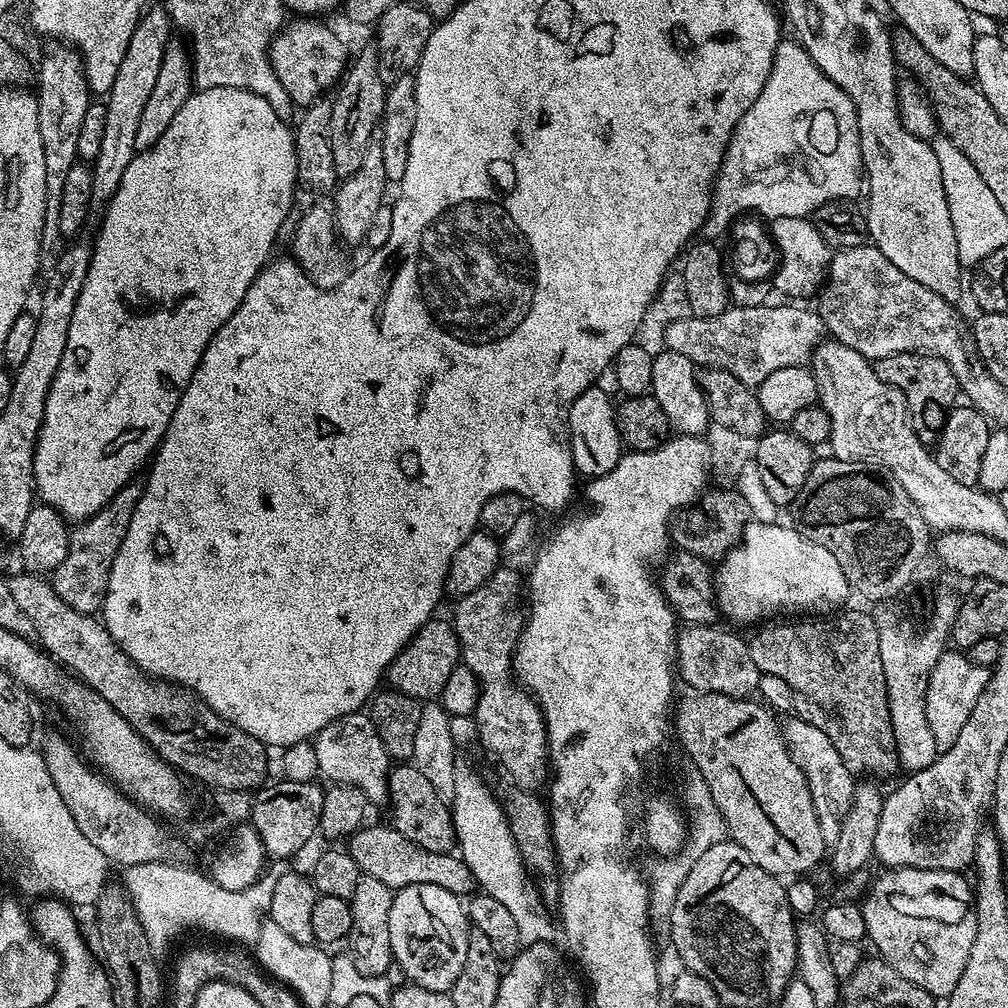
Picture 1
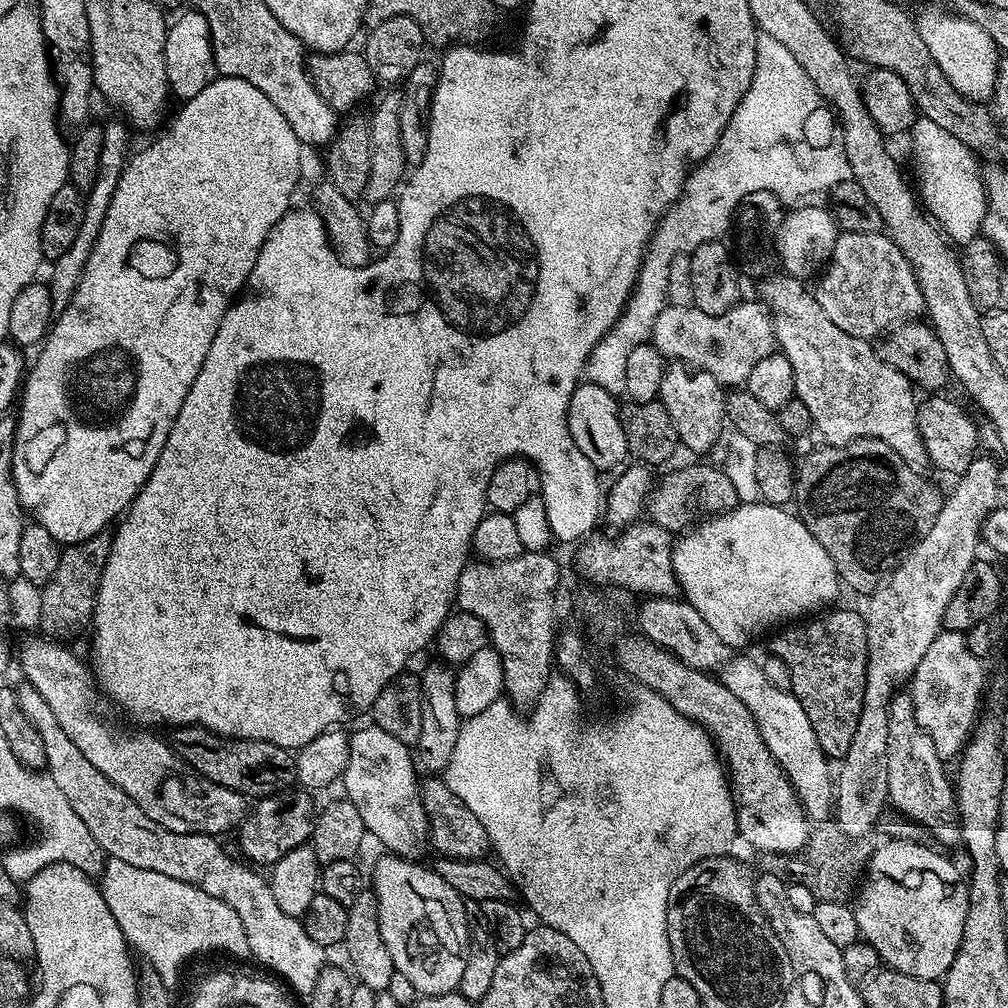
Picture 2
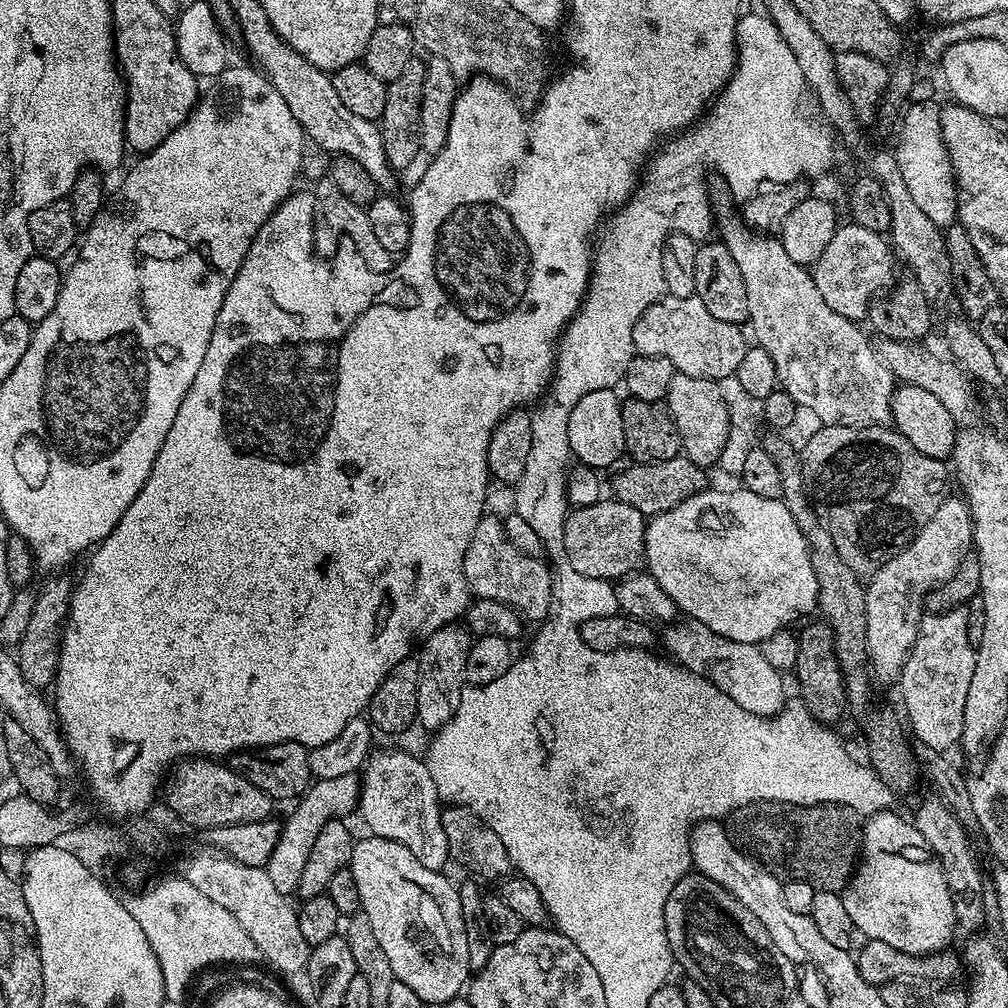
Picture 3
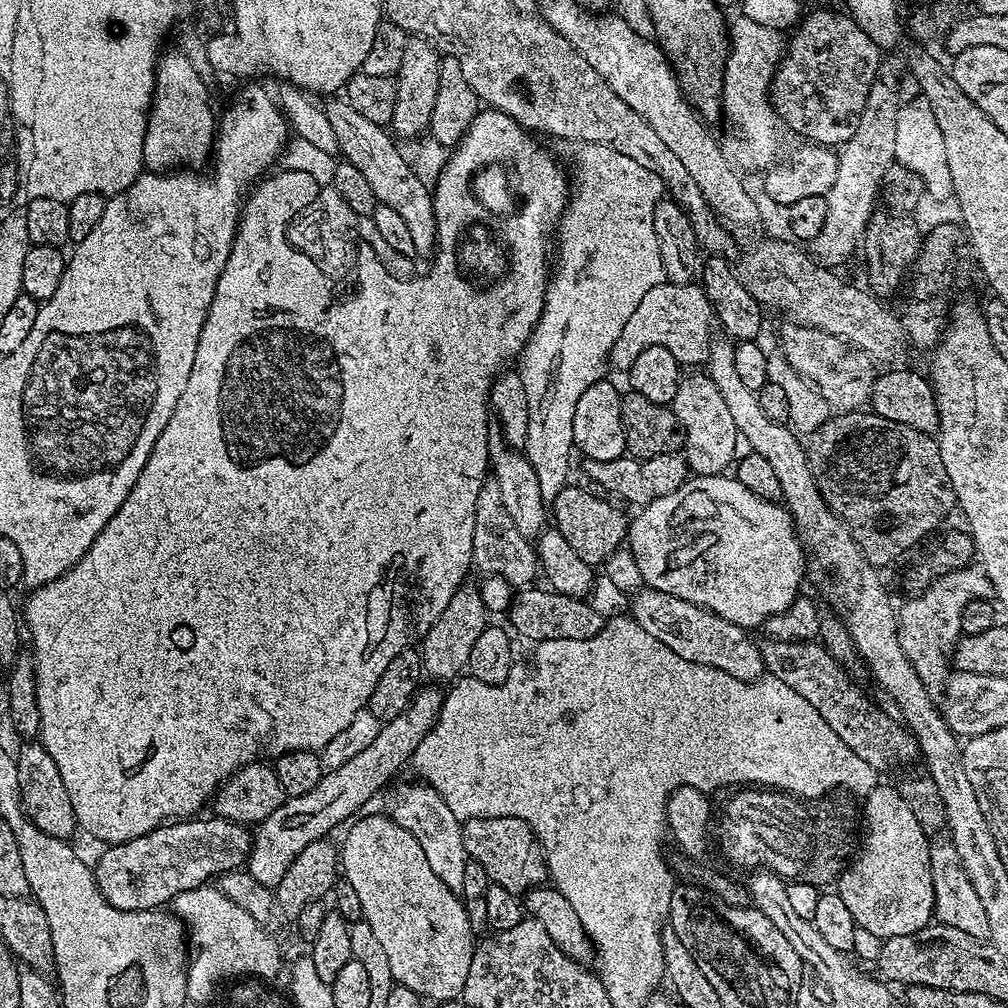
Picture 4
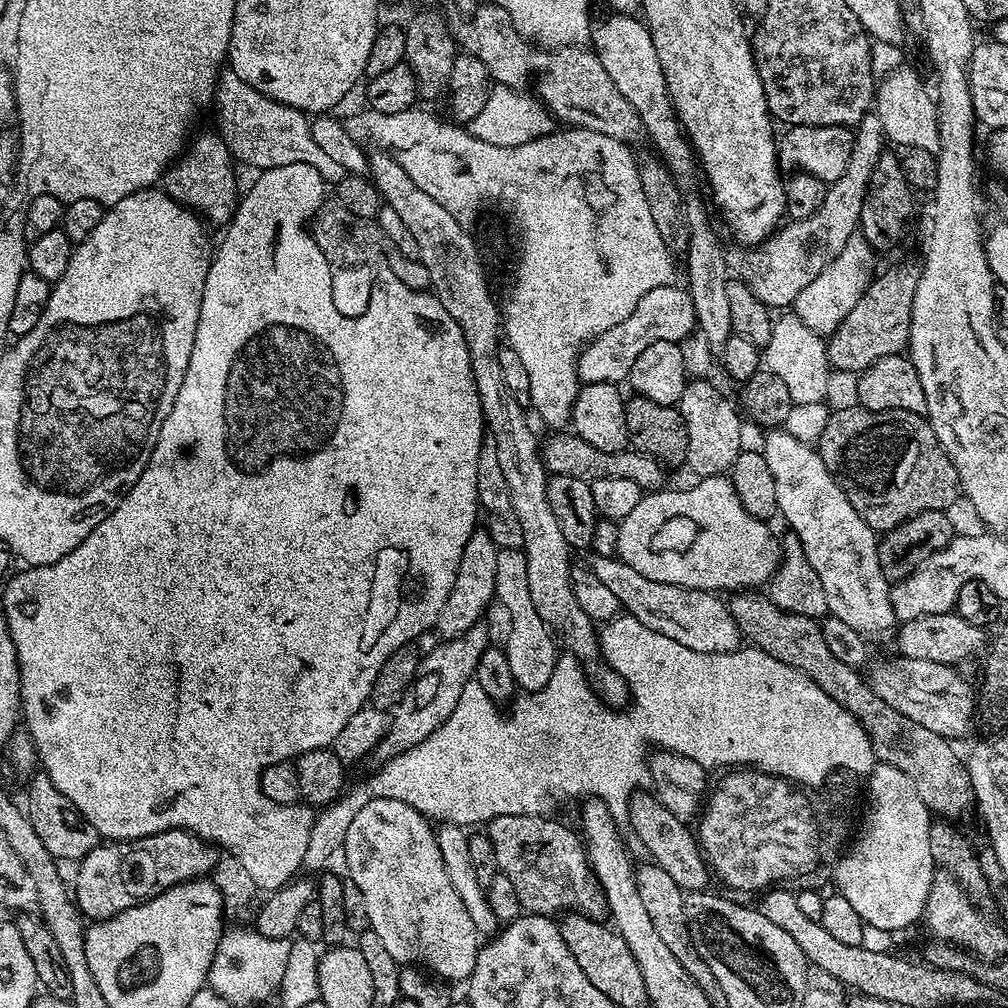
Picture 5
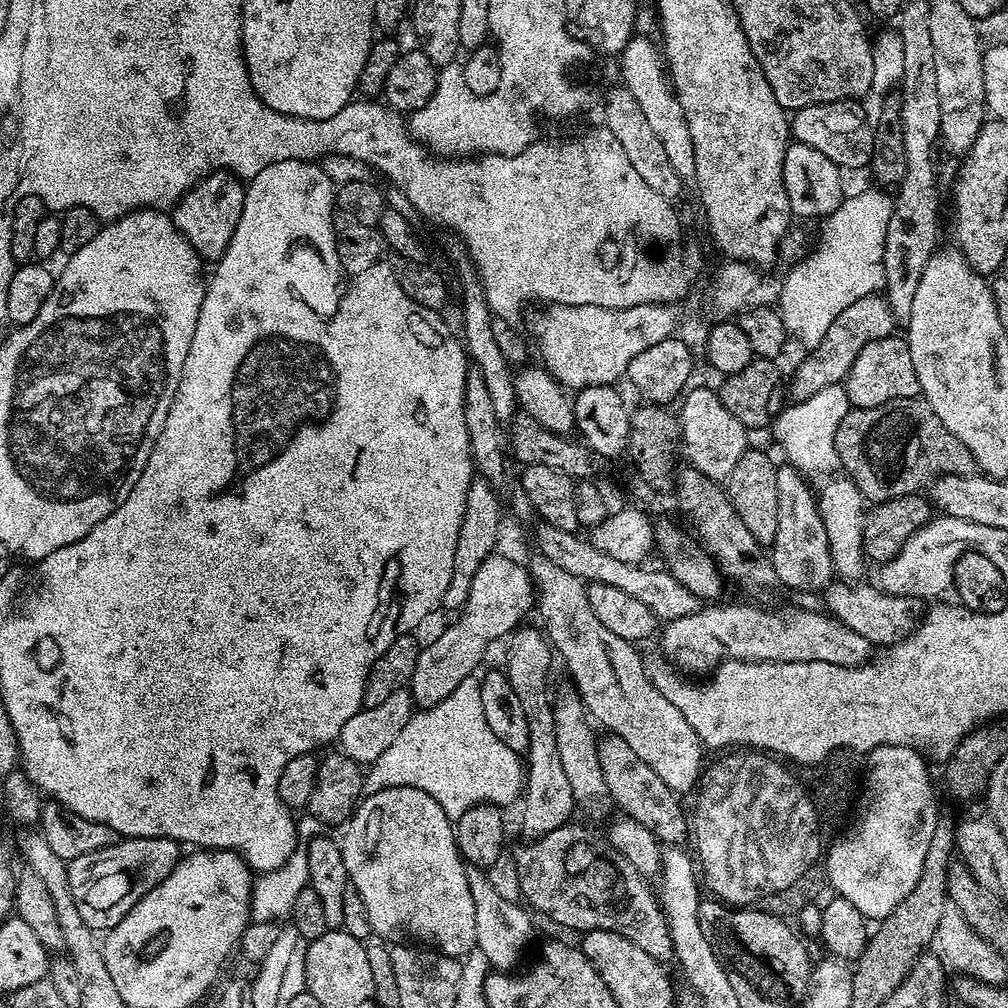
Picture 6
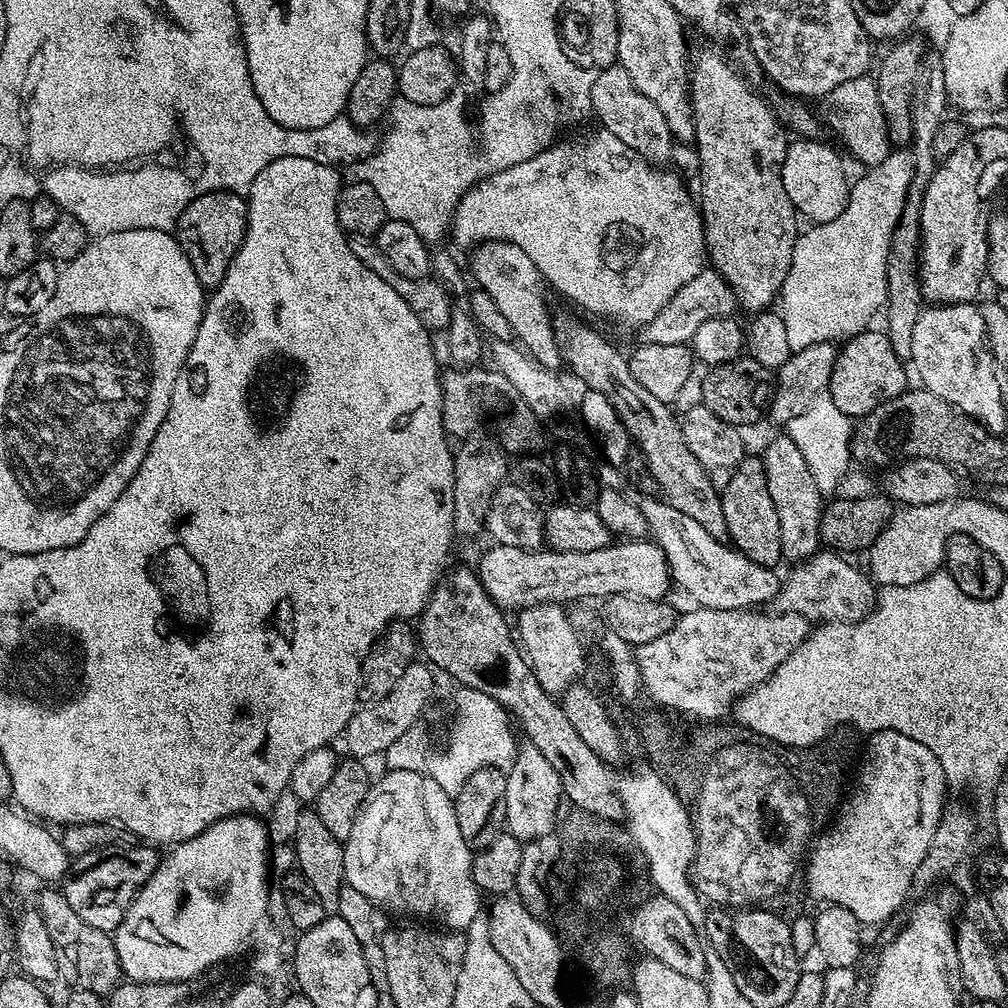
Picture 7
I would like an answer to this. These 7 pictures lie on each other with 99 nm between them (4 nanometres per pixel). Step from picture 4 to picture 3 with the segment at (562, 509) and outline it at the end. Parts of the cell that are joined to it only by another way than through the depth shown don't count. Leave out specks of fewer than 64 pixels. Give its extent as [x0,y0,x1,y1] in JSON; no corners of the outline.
[564,498,646,582]

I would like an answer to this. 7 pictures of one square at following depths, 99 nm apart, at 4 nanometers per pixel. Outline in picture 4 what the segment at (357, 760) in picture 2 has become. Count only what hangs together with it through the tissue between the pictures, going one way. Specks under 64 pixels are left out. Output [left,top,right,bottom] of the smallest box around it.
[390,783,469,894]

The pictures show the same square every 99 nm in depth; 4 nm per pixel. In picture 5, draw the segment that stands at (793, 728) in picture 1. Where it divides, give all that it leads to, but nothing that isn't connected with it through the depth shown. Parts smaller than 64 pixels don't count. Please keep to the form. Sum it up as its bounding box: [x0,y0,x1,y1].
[591,555,741,652]

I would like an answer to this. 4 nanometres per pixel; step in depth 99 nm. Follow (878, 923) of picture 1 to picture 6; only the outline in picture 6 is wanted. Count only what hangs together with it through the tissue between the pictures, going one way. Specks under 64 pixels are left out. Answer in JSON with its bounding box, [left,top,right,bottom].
[828,744,938,922]

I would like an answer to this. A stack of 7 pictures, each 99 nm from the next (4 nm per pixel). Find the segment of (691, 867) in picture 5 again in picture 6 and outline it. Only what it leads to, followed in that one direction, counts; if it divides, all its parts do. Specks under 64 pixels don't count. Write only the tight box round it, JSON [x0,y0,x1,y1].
[596,734,690,846]

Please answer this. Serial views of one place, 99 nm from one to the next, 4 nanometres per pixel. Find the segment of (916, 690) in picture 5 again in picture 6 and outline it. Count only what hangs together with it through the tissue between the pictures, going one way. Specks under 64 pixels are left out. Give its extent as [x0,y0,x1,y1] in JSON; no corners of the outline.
[658,603,874,674]

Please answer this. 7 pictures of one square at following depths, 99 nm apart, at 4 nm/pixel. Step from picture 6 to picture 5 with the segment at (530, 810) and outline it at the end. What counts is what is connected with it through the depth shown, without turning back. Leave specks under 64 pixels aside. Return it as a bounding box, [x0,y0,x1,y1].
[495,548,558,692]

